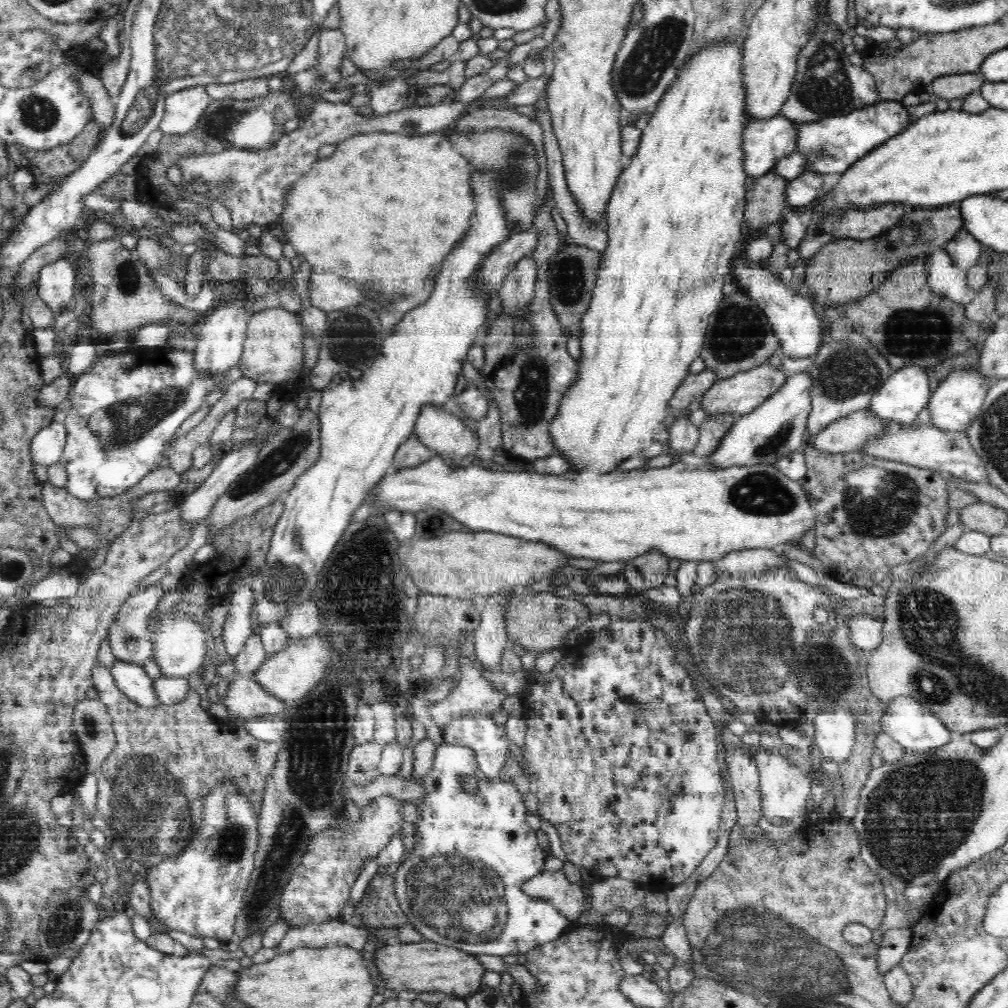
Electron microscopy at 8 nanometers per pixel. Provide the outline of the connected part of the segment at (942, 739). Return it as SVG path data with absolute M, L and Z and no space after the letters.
M896 696L888 702L888 709L881 718L881 731L901 744L908 753L926 752L951 742L950 730L946 725L932 711L908 696Z

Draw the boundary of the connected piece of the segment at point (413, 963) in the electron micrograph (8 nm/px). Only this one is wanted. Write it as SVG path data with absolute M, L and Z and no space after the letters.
M435 941L418 942L418 944L396 944L376 950L372 960L376 962L378 976L384 982L384 988L397 993L401 990L421 992L444 992L448 997L467 998L479 991L486 967L478 957L462 949L450 948Z

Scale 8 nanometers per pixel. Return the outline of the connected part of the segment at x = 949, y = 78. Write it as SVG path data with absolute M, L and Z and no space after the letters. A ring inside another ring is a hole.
M980 73L943 75L936 77L928 90L940 99L950 101L980 91L985 82L984 76Z

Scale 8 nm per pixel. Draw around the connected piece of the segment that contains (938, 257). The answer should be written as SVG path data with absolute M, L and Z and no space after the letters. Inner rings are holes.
M945 249L934 251L926 262L928 283L934 293L950 297L959 304L970 304L976 290L966 283L966 270L962 270Z

